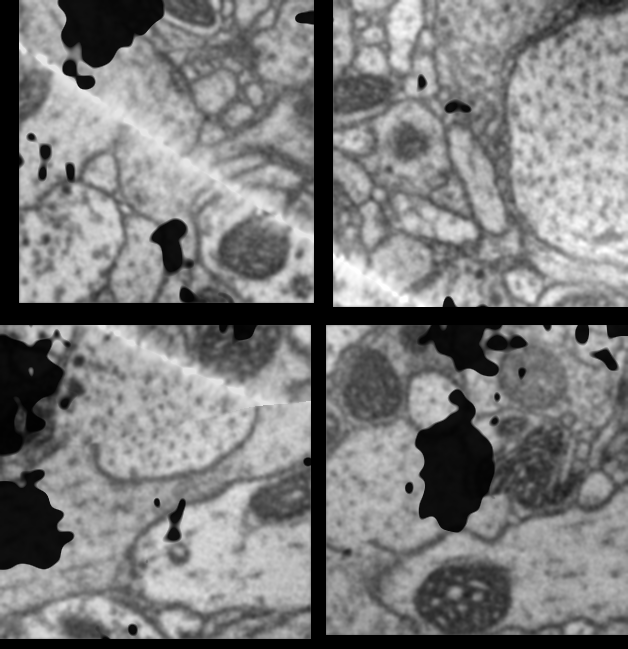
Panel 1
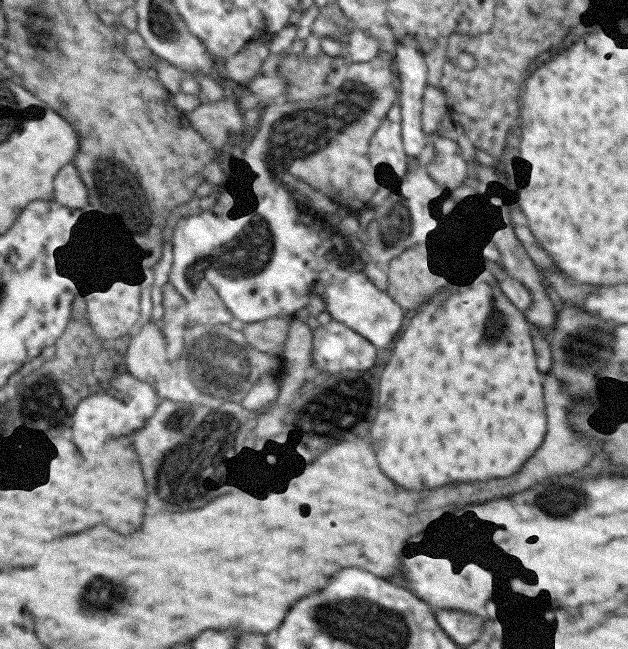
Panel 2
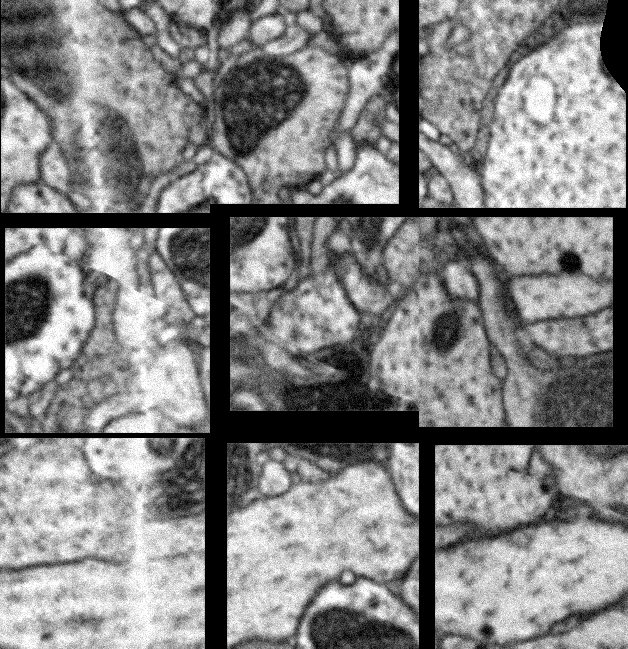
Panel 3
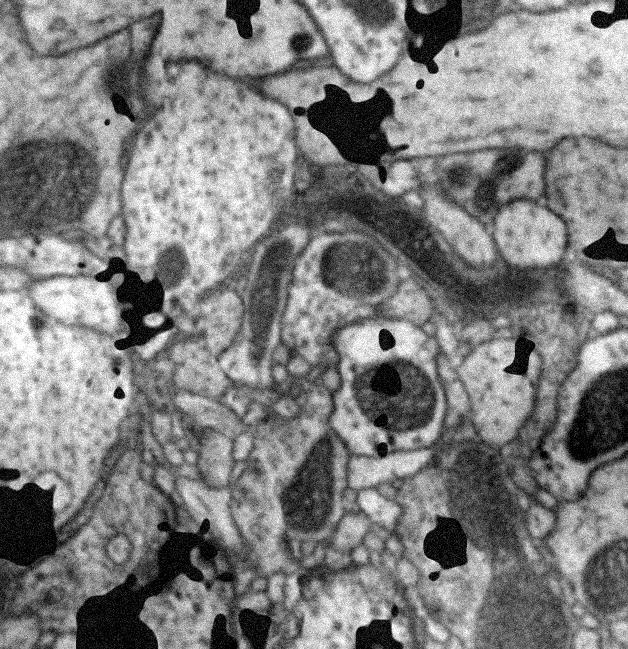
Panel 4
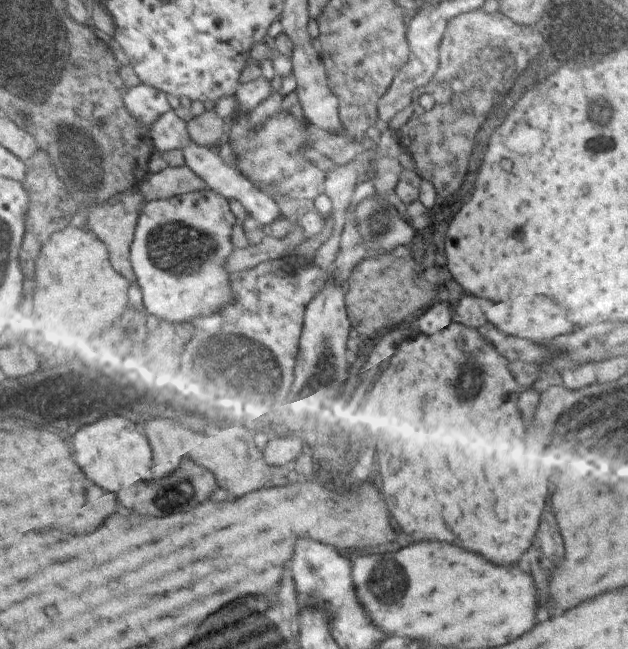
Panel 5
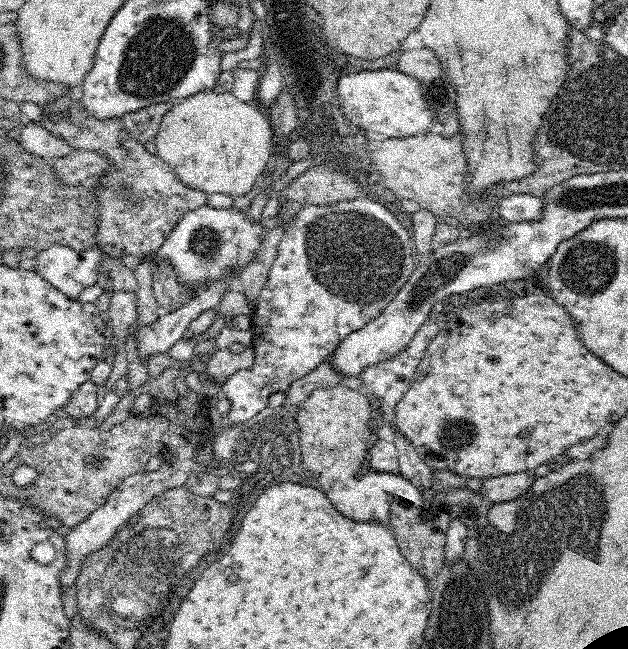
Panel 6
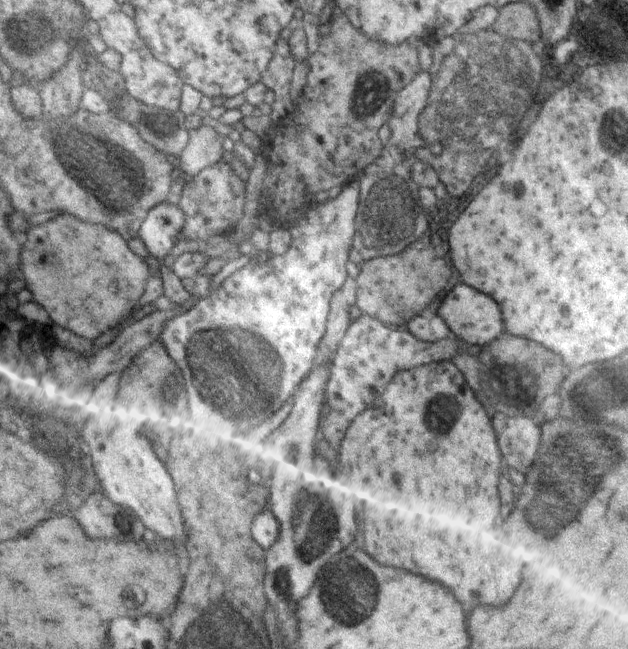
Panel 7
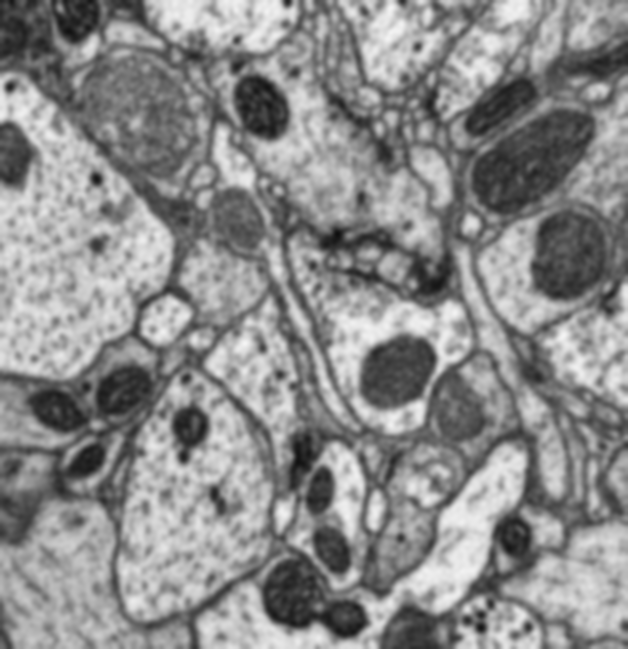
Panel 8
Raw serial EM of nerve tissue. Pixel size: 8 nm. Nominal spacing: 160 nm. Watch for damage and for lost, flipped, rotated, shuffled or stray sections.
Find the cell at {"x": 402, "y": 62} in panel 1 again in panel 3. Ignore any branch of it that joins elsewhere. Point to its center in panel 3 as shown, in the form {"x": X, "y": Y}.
{"x": 372, "y": 194}

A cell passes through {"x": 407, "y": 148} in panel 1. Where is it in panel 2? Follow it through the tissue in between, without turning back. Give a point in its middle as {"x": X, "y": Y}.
{"x": 447, "y": 169}

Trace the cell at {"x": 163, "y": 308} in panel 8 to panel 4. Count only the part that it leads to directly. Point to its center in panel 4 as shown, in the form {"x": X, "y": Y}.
{"x": 76, "y": 300}

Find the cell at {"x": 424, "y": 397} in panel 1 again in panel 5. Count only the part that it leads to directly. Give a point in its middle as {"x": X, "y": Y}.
{"x": 114, "y": 452}

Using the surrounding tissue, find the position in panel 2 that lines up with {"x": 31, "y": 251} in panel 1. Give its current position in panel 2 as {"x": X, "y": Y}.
{"x": 11, "y": 277}

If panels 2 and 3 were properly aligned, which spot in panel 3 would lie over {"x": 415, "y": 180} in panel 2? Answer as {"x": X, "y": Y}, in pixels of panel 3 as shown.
{"x": 370, "y": 163}

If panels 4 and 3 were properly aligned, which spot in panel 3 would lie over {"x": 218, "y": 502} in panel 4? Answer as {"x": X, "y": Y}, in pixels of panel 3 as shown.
{"x": 349, "y": 119}

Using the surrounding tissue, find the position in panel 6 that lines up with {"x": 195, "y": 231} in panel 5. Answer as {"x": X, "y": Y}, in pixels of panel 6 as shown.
{"x": 209, "y": 279}

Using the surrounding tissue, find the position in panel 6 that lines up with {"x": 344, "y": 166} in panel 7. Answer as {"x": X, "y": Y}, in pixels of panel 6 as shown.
{"x": 200, "y": 421}

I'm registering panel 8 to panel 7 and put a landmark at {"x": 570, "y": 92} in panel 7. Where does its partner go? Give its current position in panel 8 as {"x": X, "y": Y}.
{"x": 49, "y": 95}

